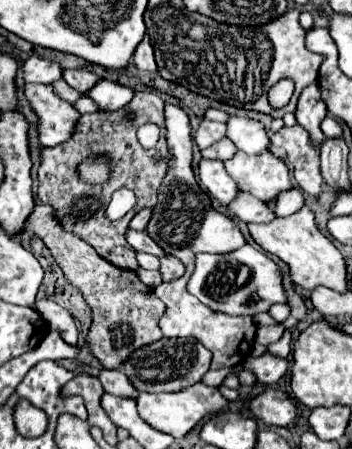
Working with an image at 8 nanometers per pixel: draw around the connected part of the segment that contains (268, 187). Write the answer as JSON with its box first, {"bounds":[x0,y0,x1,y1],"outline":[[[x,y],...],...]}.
{"bounds":[224,152,292,204],"outline":[[[238,152],[234,158],[226,160],[224,166],[244,192],[250,192],[266,204],[276,202],[278,194],[292,188],[286,164],[272,152],[264,152],[260,156]]]}

